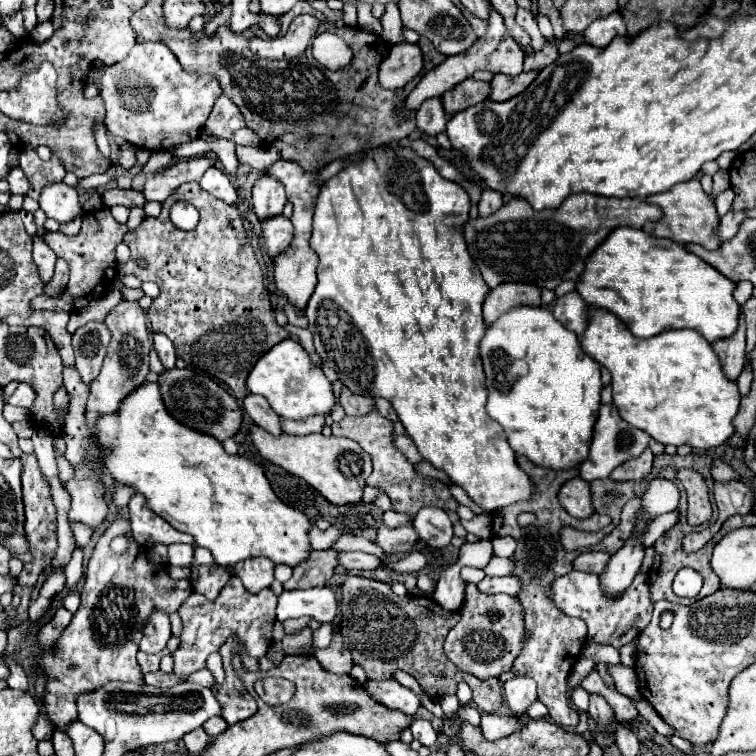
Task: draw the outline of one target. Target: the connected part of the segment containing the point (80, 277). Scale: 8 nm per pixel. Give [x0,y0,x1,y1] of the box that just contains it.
[30,208,128,312]

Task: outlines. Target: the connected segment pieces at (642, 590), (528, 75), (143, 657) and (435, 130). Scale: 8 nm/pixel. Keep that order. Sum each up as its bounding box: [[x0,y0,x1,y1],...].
[[552,570,652,648],[490,70,538,102],[137,650,168,674],[416,98,446,134]]

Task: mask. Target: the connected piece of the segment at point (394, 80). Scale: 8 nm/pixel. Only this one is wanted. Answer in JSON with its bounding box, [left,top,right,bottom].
[380,40,422,88]

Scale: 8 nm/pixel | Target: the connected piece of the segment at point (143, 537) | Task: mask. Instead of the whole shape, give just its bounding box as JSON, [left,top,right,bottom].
[128,494,194,548]

